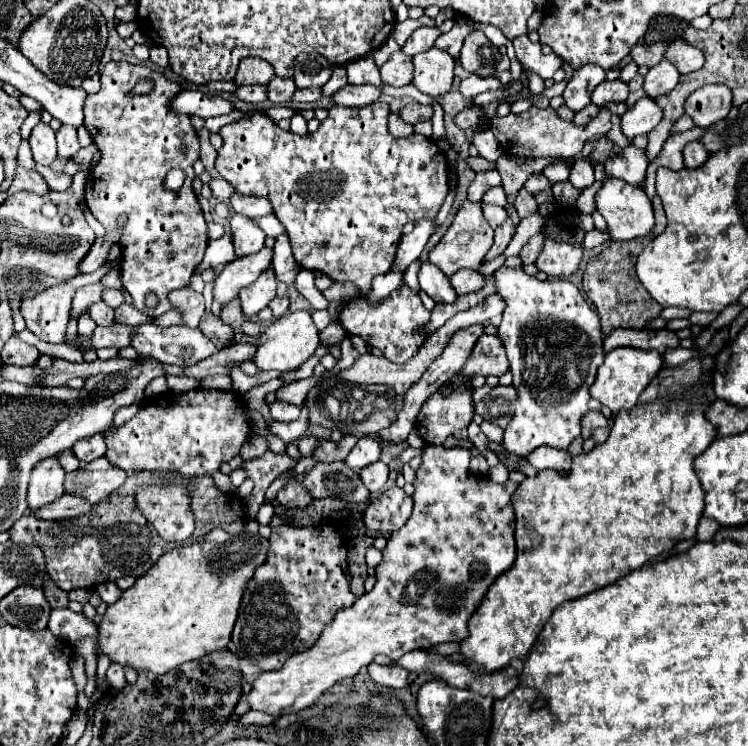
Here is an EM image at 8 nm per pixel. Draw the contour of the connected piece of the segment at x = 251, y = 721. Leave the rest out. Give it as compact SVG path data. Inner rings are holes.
M249 710L247 714L243 714L243 716L241 716L239 726L241 726L241 728L251 728L251 726L271 726L275 720L277 720L275 716L267 716L265 712Z

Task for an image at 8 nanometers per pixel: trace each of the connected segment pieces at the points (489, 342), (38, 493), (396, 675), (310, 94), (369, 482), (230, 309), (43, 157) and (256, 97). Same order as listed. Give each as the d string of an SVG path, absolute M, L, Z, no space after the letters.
M481 334L469 362L461 368L461 378L471 378L475 374L483 376L501 376L509 370L509 360L505 356L505 348L497 334Z
M57 456L41 460L31 472L29 496L27 496L29 508L35 510L63 496L63 478L65 478L65 470L61 468Z
M375 662L369 664L369 674L371 674L373 682L377 682L379 686L385 686L385 688L403 688L407 684L407 676L409 676L409 672L405 668L399 668L397 664L379 666Z
M307 88L307 90L295 90L293 100L295 102L315 102L321 98L321 88Z
M381 460L375 462L375 464L369 464L367 468L363 468L359 472L359 478L363 480L363 484L367 486L367 490L373 494L373 492L379 492L385 482L387 482L387 476L389 476L389 468L387 464L383 464Z
M237 298L231 300L231 304L225 304L225 306L221 308L221 320L223 320L225 324L241 324L243 314L241 314L241 304L239 304Z
M39 122L29 138L31 150L33 150L33 160L43 166L51 166L51 162L57 158L57 146L55 146L55 132L51 126Z
M239 86L235 90L235 96L239 96L239 100L243 102L257 104L257 102L267 100L267 88L265 86Z

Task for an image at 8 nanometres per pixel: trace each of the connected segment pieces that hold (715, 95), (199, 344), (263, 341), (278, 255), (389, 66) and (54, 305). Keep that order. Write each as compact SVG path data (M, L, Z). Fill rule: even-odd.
M707 84L685 100L685 114L693 118L695 126L711 126L725 120L731 106L731 90L727 86Z
M143 324L137 328L131 346L143 354L143 356L153 356L163 364L175 364L175 366L193 366L199 360L213 356L215 348L221 350L225 346L229 346L229 340L219 340L219 338L209 338L205 336L199 328L189 328L189 326L169 326L169 328L161 328L157 324Z
M299 310L293 314L285 314L281 318L277 318L271 326L267 326L267 330L261 334L261 338L257 342L257 352L255 352L253 364L259 370L277 370L277 372L295 370L307 358L311 358L315 354L317 346L319 346L319 332L311 320L311 314Z
M283 232L275 238L275 258L273 258L273 270L277 280L285 282L285 284L293 284L295 282L295 274L299 272L299 266L295 264L293 258L293 250L291 250L291 242L289 236Z
M401 50L393 52L389 60L381 66L381 80L387 86L405 86L413 80L413 62Z
M118 256L111 264L103 265L95 272L87 274L86 276L85 274L81 274L81 276L75 276L75 278L67 280L67 282L61 284L61 286L47 288L45 292L37 294L33 300L23 300L23 302L21 302L21 314L23 314L23 318L25 318L25 322L27 322L27 328L29 328L41 342L61 344L61 342L65 340L65 328L67 328L67 322L69 322L71 298L73 298L75 290L85 285L99 283L101 278L111 270L119 270L121 260L122 256Z

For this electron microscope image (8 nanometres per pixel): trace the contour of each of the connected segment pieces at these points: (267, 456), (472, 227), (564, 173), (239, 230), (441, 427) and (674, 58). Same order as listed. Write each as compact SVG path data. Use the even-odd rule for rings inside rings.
M265 452L263 456L255 458L255 460L249 460L249 462L243 462L243 468L247 470L249 478L255 482L255 488L253 488L253 494L245 500L245 512L249 518L255 518L261 504L263 504L263 496L265 496L265 490L269 488L269 484L281 476L283 472L291 470L297 466L297 460L293 460L291 456L287 456L285 452L283 454L273 454L273 452Z
M465 200L461 204L453 224L445 232L445 236L441 238L441 242L429 252L429 262L433 262L445 276L453 276L461 268L477 270L481 266L483 256L489 252L491 246L493 246L493 228L489 226L489 222L483 216L481 202Z
M557 162L557 164L551 164L543 170L543 176L551 182L551 184L557 184L557 182L565 182L569 178L569 166L563 164L563 162Z
M233 214L231 218L231 232L233 232L233 244L237 256L255 254L263 248L265 234L261 228L253 224L251 218L245 218L241 214Z
M469 380L451 382L451 394L443 396L435 392L431 396L419 416L417 416L417 432L427 444L441 446L447 436L467 428L473 422L475 406L473 406L473 386Z
M677 38L665 52L665 58L675 64L675 68L679 70L679 74L691 74L699 68L703 68L705 56L701 50L697 50L695 46L685 44L681 38Z

